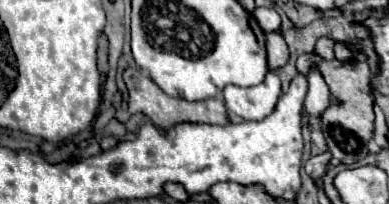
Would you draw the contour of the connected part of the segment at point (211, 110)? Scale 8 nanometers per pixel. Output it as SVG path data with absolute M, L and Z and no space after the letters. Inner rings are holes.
M127 70L125 72L125 82L129 88L129 114L145 114L151 118L151 122L159 128L171 128L179 122L193 122L193 124L227 124L227 110L221 98L207 98L207 100L199 100L199 102L187 102L183 98L171 98L167 96L147 74L139 72L139 70Z

